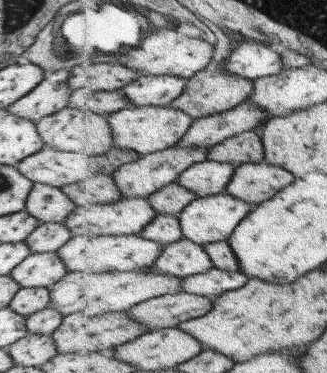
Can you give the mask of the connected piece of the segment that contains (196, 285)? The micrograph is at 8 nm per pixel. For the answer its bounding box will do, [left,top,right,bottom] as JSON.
[182,268,249,298]

